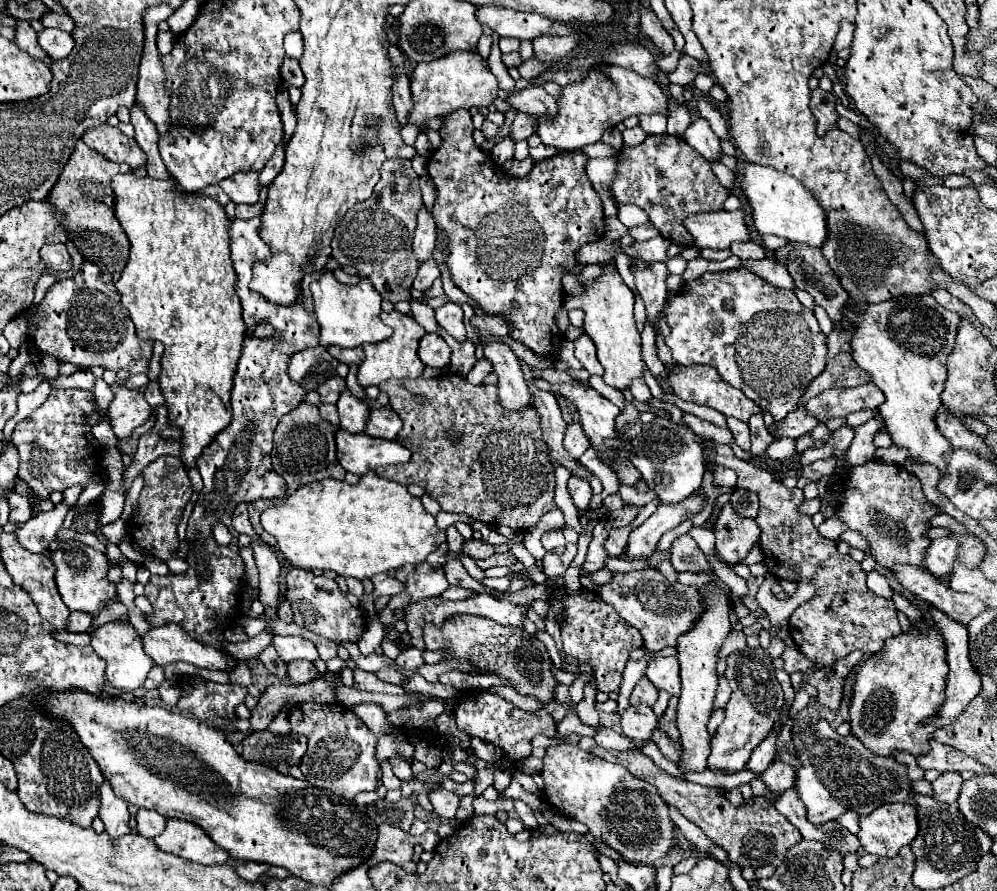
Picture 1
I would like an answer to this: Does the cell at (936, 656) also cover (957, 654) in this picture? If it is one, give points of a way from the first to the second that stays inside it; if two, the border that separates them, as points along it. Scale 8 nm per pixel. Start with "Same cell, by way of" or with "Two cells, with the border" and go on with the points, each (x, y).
Two cells, with the border (928, 723), (937, 713), (940, 705), (946, 700), (946, 685), (949, 673), (946, 661), (946, 644), (939, 629), (932, 623)

